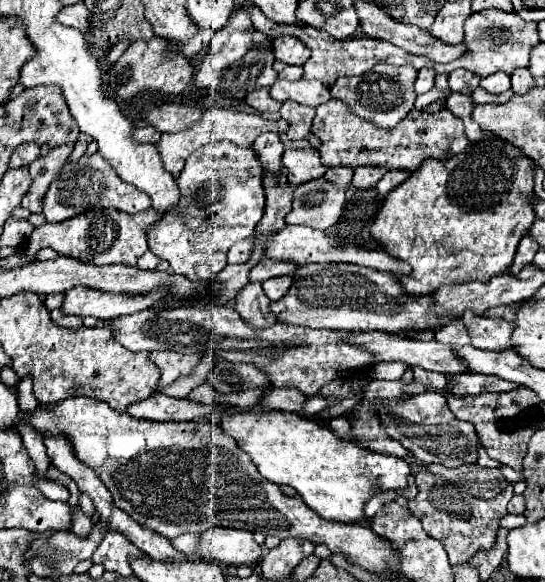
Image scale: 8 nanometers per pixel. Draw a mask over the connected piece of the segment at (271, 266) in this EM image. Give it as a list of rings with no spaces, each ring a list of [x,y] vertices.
[[[263,258],[257,266],[253,266],[253,270],[249,272],[251,282],[265,282],[269,278],[275,276],[291,276],[295,272],[295,264],[293,262],[283,262],[283,260],[271,260],[271,258]]]

